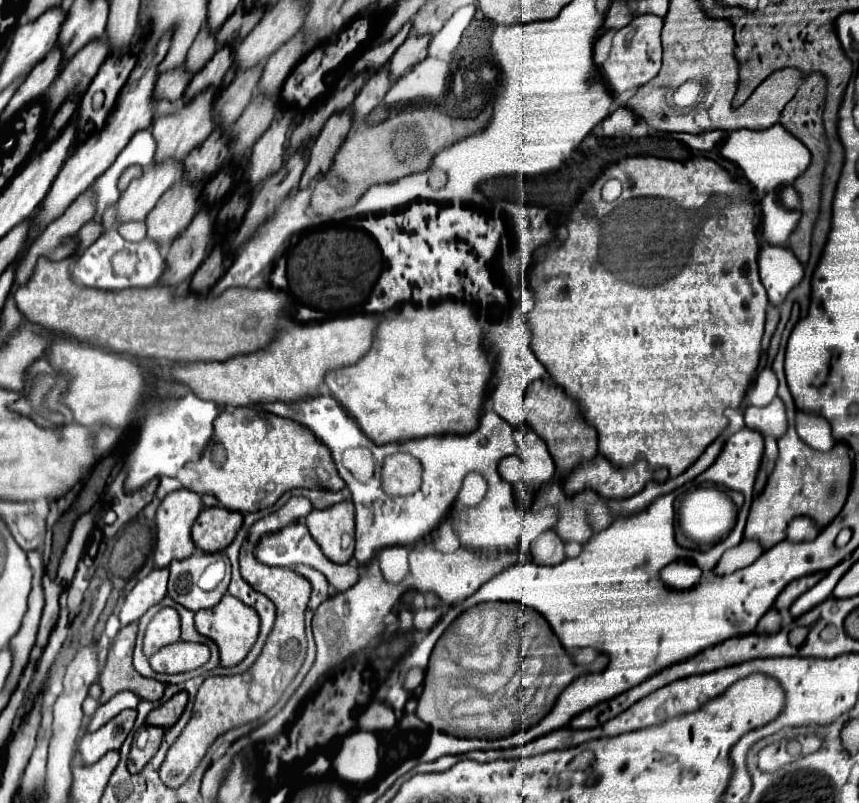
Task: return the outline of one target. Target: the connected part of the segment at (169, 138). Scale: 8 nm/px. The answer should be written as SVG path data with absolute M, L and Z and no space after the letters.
M207 90L207 92L199 94L193 102L189 102L185 106L179 104L177 112L173 116L157 118L153 122L153 126L151 126L153 138L157 142L153 164L165 162L165 160L181 160L191 150L201 146L201 142L205 142L205 138L209 138L209 134L213 132L213 116L211 116L211 112L213 112L213 90Z

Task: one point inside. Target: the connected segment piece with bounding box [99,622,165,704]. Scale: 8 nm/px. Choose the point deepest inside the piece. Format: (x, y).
(118, 675)

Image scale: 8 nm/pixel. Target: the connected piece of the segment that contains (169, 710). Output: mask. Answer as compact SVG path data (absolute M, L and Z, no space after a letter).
M181 690L171 700L167 700L161 706L157 706L155 710L151 710L149 716L147 716L147 724L161 726L161 728L171 728L179 720L179 716L183 714L183 710L187 706L187 698L189 698L187 692Z

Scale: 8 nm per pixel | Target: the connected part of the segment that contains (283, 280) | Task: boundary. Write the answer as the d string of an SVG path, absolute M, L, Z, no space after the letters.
M277 260L275 268L273 268L273 272L271 272L269 282L271 282L271 286L277 288L277 290L285 290L285 286L289 286L289 282L287 282L287 272L285 272L281 260Z

